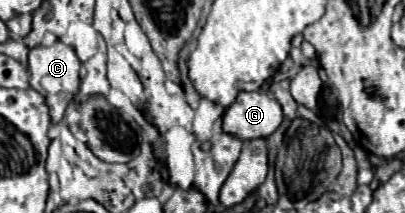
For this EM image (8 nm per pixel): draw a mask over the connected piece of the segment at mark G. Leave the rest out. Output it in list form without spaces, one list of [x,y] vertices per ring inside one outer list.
[[[241,92],[223,114],[223,130],[243,140],[267,138],[283,120],[281,104],[263,92]]]

